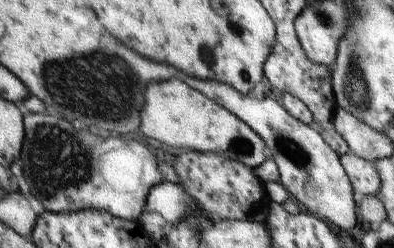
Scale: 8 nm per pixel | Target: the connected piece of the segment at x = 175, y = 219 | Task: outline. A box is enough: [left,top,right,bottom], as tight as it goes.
[144,181,198,225]

